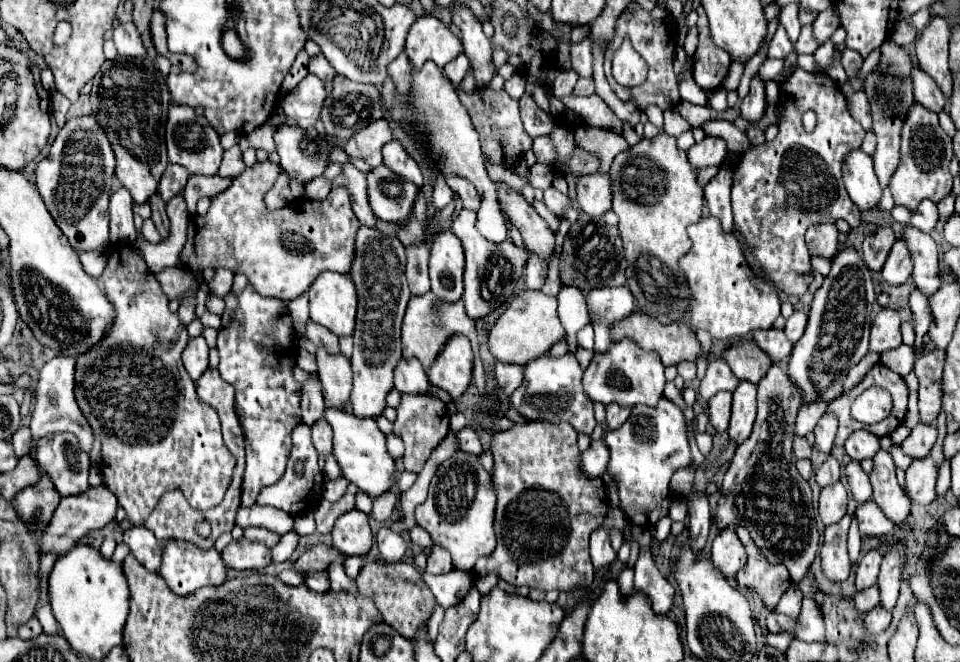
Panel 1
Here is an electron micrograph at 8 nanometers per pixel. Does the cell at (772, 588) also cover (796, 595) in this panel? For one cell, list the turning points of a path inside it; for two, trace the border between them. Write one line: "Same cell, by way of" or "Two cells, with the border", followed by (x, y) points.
Two cells, with the border (767, 611), (769, 609), (774, 609), (774, 606), (780, 601), (780, 598), (783, 596), (783, 593), (792, 584)

